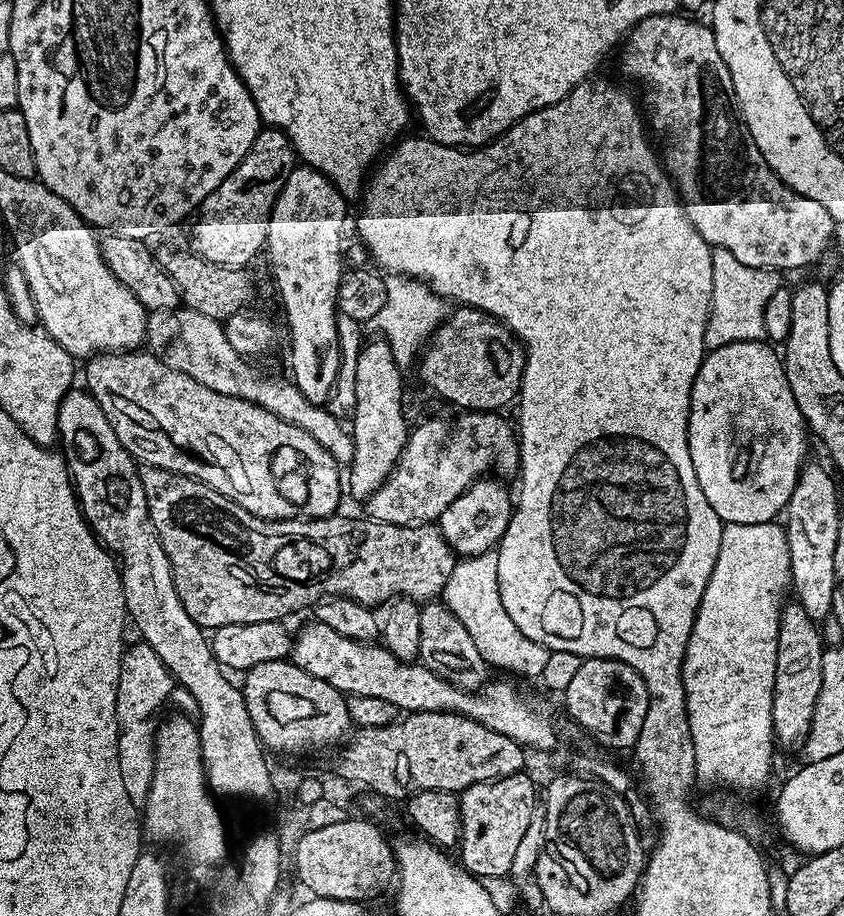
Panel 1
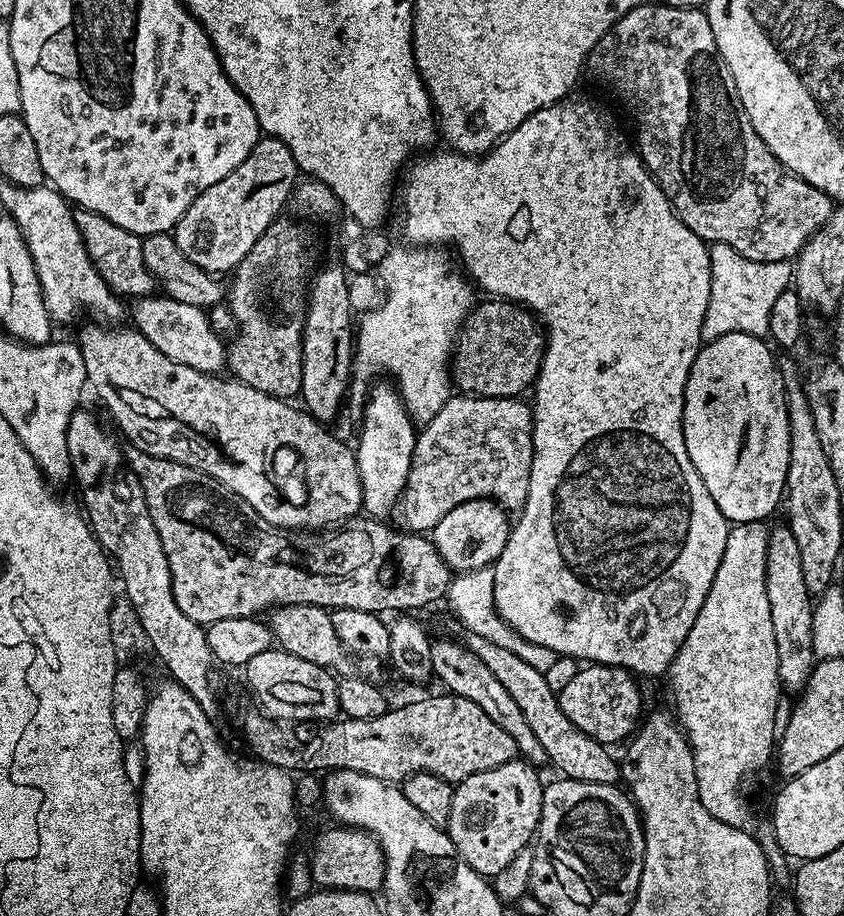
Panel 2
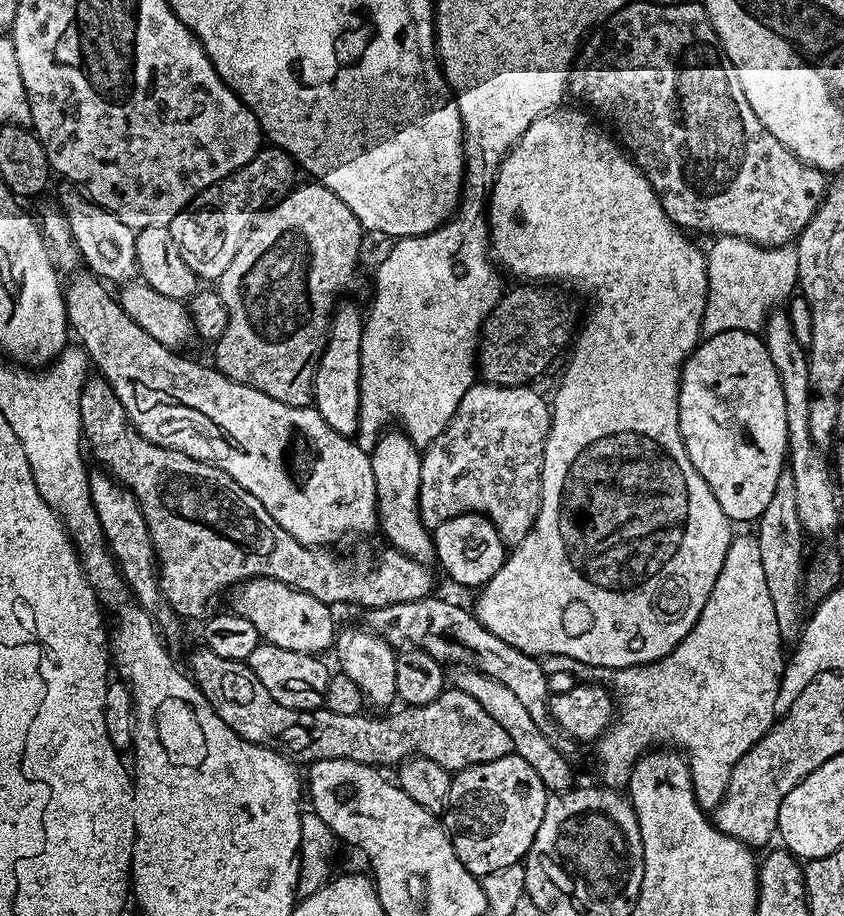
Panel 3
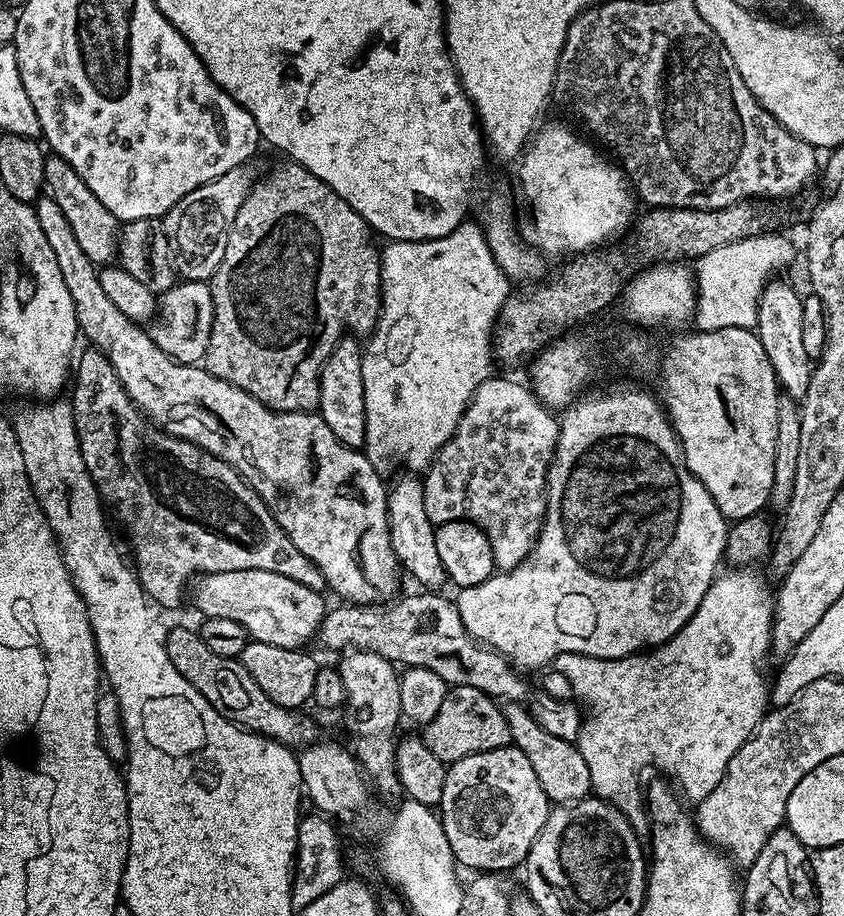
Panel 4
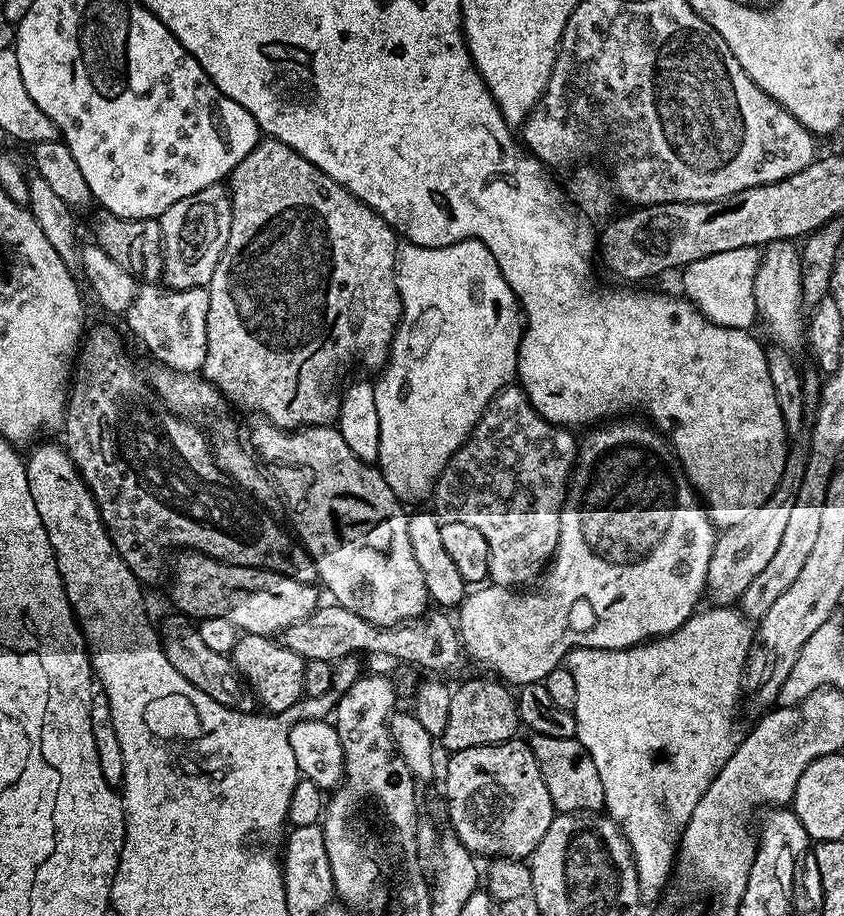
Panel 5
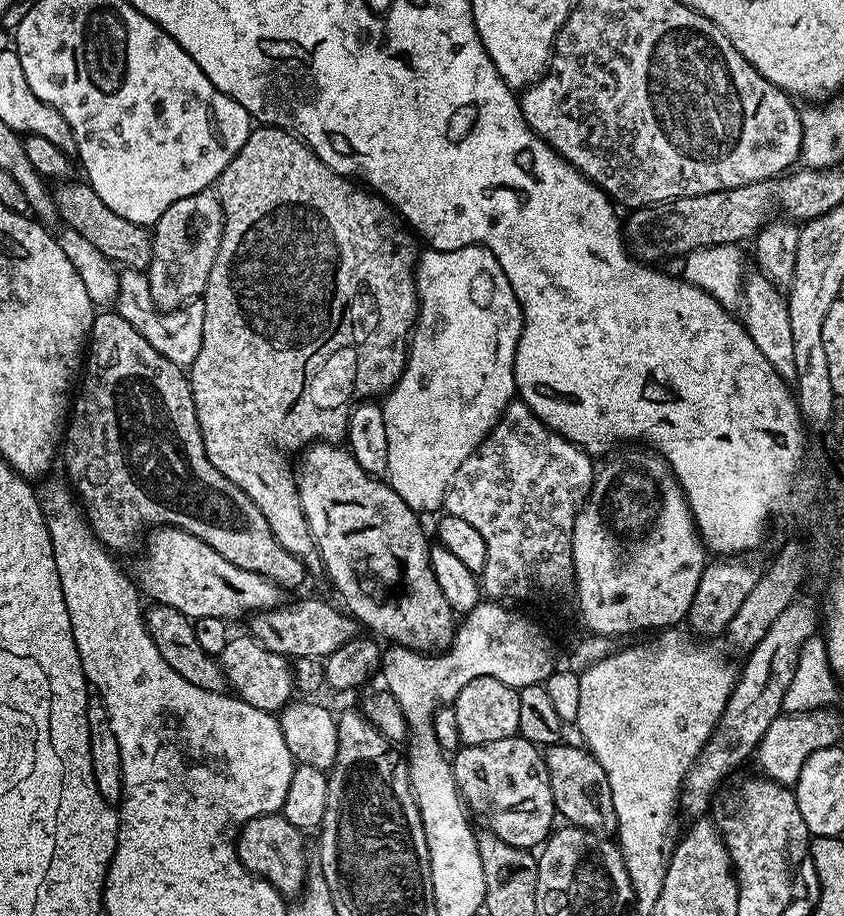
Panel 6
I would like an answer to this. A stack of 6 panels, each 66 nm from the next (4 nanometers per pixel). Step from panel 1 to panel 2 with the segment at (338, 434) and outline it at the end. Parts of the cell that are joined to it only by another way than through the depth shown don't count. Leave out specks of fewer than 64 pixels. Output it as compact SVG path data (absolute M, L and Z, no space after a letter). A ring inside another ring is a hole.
M163 294L141 296L132 308L132 320L137 332L141 332L147 340L166 358L174 358L174 362L182 362L182 366L190 366L199 372L220 374L226 368L226 344L219 334L212 329L209 313L198 306L186 306L186 302L178 302Z

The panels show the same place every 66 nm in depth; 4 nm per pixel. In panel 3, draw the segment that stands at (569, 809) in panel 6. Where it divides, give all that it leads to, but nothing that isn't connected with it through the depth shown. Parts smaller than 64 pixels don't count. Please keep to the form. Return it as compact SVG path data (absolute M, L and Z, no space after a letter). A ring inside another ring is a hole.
M458 668L453 672L453 676L452 673L450 676L451 683L458 690L470 694L470 698L475 698L482 710L486 710L486 714L490 714L490 718L494 718L494 722L498 722L498 726L502 726L506 734L510 734L513 753L526 758L526 763L533 768L534 774L538 774L538 778L542 778L549 793L566 792L573 787L571 762L552 745L553 741L541 730L538 722L530 718L530 713L522 707L522 702L518 702L517 696L507 686L502 686L502 682L494 682L494 678L470 668Z

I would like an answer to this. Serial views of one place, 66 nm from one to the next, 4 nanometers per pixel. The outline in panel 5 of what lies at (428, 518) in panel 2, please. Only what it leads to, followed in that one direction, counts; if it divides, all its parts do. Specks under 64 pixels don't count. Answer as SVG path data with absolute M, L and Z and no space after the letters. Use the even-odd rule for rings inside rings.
M509 386L489 402L480 421L472 428L467 442L440 471L430 497L435 515L445 524L466 522L486 538L488 547L488 580L497 588L523 589L541 579L556 554L560 533L560 512L572 469L576 463L578 440L569 429L550 423L528 403L519 386Z

